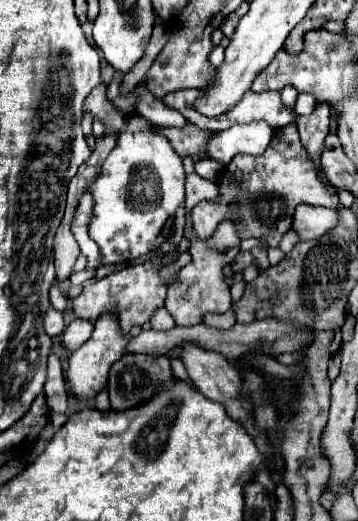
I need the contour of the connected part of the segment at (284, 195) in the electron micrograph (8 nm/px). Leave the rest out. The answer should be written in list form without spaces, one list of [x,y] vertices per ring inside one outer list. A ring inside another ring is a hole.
[[[295,125],[279,129],[263,155],[235,155],[227,165],[225,173],[219,177],[217,187],[219,197],[215,201],[201,201],[191,211],[193,231],[201,241],[209,239],[217,231],[219,221],[229,219],[241,239],[255,237],[261,241],[261,249],[267,251],[267,247],[277,247],[283,233],[289,231],[295,205],[307,203],[331,209],[339,205],[335,191],[327,189],[321,177],[315,173],[315,167],[311,165],[305,149],[299,143],[299,133]],[[233,207],[237,207],[237,217],[233,213]]]

